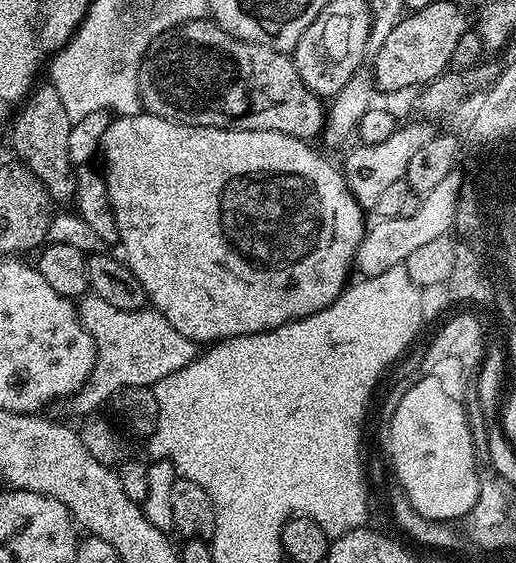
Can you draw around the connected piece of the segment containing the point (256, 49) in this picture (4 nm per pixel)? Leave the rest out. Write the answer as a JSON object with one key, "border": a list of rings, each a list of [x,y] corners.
{"border":[[[210,17],[194,19],[188,23],[177,25],[165,33],[161,33],[151,42],[139,70],[139,96],[143,102],[143,111],[146,114],[156,115],[174,123],[183,123],[186,127],[216,127],[217,129],[233,129],[234,131],[276,131],[311,141],[314,140],[314,135],[315,138],[322,136],[325,126],[324,100],[314,91],[310,91],[305,85],[305,81],[301,81],[301,73],[297,73],[294,58],[290,54],[274,51],[271,47],[266,47],[260,43],[241,41],[237,37],[225,33],[225,29],[221,29],[221,25],[217,25],[215,20]]]}

